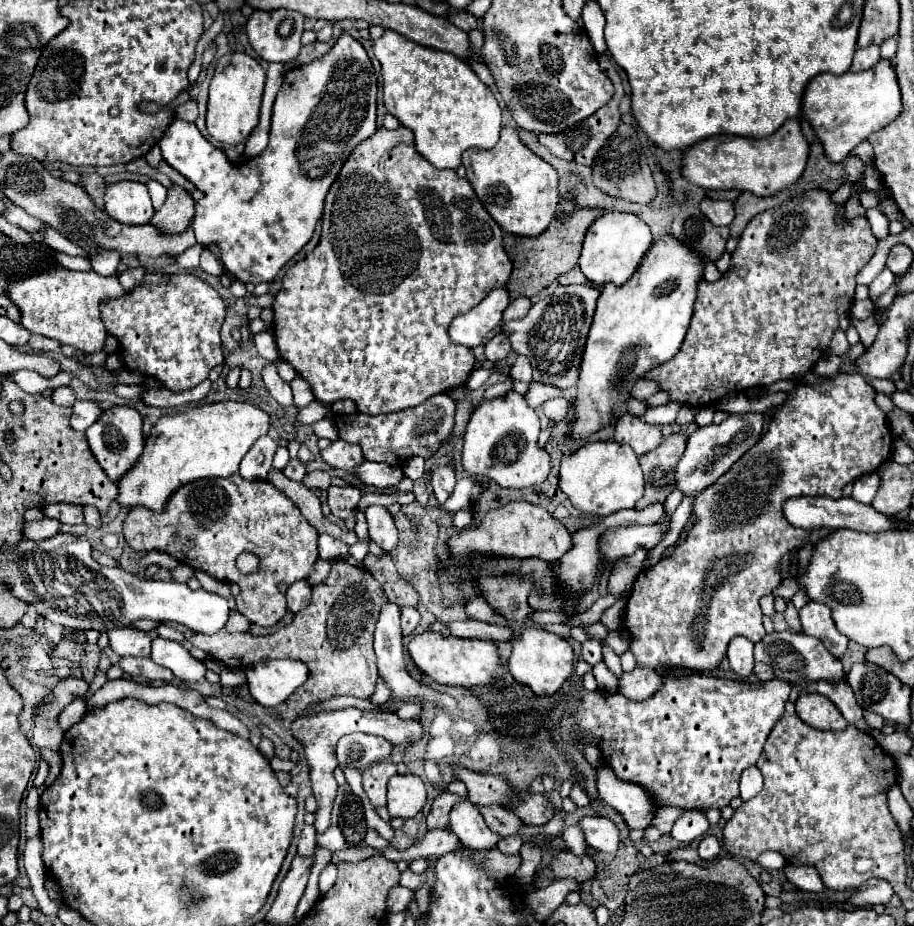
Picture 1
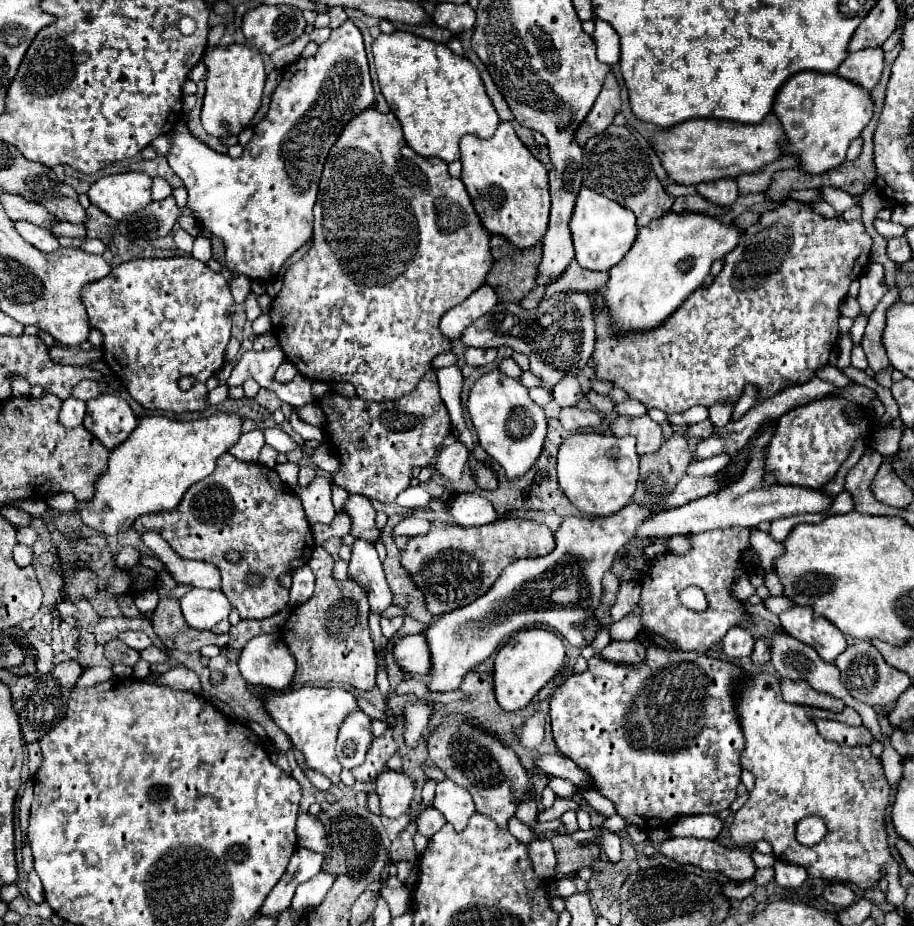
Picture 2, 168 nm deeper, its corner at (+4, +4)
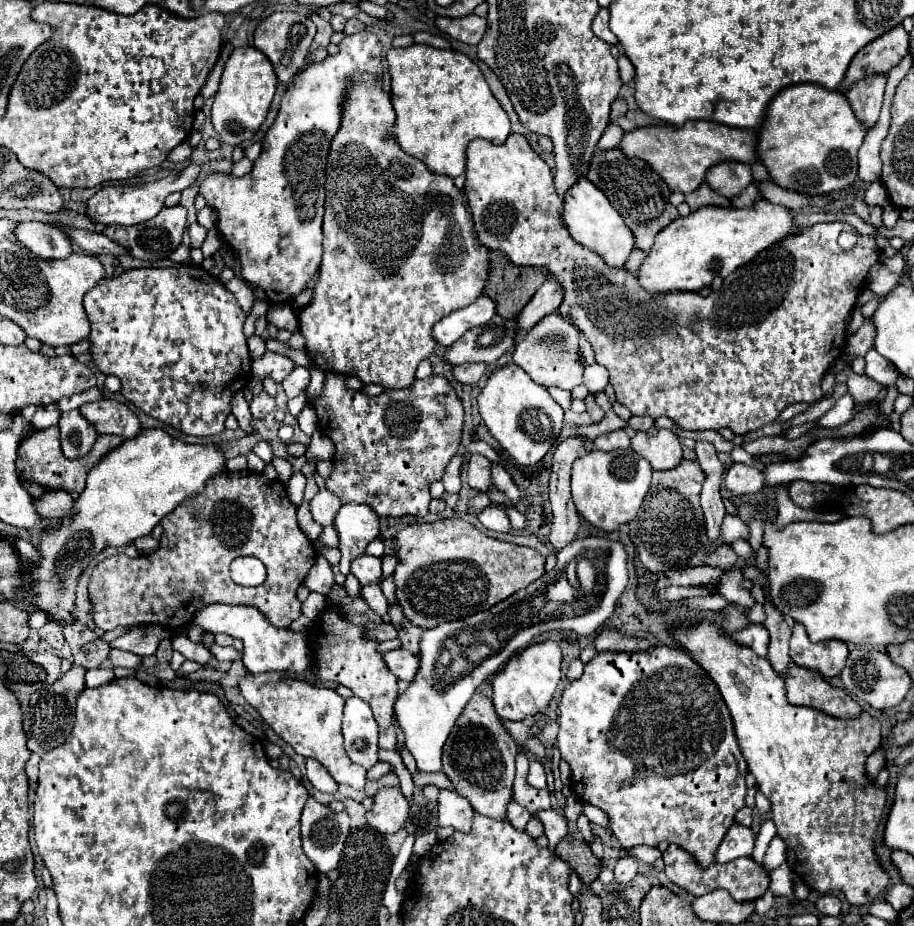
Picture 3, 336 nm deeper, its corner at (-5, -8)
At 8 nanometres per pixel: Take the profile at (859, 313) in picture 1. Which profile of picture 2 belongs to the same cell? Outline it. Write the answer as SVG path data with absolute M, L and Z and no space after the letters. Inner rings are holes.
M860 312L860 314L856 316L856 320L854 320L854 326L852 326L852 330L850 330L854 344L860 344L860 340L862 340L862 334L864 334L864 328L866 328L866 316Z

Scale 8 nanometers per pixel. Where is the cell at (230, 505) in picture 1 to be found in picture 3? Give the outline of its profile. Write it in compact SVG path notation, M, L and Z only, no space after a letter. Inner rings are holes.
M229 472L215 474L205 484L205 490L191 498L193 502L181 502L173 514L167 514L161 520L163 536L159 540L157 552L139 554L137 558L129 558L125 554L115 554L111 558L101 560L89 580L89 600L93 622L101 630L115 628L135 628L143 624L161 624L169 630L185 628L191 624L193 614L209 604L249 604L259 608L273 626L287 628L293 620L301 616L301 602L297 600L297 588L303 584L309 568L313 566L317 552L311 540L297 524L297 508L289 502L285 486L279 480L267 480L259 472ZM191 510L199 510L199 518L191 516ZM239 556L255 556L267 568L267 580L261 586L245 588L231 580L229 564Z

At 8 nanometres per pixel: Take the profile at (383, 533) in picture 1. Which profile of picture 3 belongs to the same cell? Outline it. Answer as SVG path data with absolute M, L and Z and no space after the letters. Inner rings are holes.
M343 504L341 510L335 514L333 528L339 534L339 550L341 550L341 562L339 570L343 576L349 574L349 562L361 554L365 554L365 548L371 540L379 534L379 516L369 510L369 506L361 504Z

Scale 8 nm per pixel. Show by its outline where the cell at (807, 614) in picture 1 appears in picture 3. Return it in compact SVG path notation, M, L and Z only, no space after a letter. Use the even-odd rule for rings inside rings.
M795 624L791 634L791 660L797 666L817 670L825 678L839 676L845 660L847 660L847 644L841 640L823 640L823 642L809 642L805 628L801 624Z

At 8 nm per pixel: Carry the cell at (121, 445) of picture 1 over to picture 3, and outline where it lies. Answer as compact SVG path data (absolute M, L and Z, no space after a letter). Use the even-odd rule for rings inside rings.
M103 398L97 402L87 402L79 408L79 412L89 422L95 422L99 434L117 434L123 438L133 438L141 430L139 418L123 402L117 400Z

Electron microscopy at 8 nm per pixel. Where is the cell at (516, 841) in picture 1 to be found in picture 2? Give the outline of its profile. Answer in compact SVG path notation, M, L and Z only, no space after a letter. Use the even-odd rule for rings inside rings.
M450 718L428 738L428 754L434 766L438 766L452 782L464 786L472 794L476 812L492 818L499 829L507 829L510 816L514 816L518 802L526 794L536 796L534 784L518 756L492 736L486 736L484 732L464 724L462 718Z

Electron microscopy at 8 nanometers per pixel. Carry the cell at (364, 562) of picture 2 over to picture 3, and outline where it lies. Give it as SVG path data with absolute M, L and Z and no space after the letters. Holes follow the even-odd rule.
M363 554L361 558L353 558L351 562L351 574L357 576L359 584L379 584L381 578L381 558Z

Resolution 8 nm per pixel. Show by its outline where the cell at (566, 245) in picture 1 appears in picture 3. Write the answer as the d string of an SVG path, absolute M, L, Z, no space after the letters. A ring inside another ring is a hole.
M489 252L489 278L485 284L485 294L495 300L495 310L499 316L517 318L543 280L547 280L545 270L515 266L503 252Z

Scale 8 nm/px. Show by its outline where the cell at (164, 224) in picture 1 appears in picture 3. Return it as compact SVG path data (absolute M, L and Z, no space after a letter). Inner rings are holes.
M183 206L163 208L155 218L137 226L111 226L103 234L119 242L131 256L141 260L163 260L181 244L187 222L187 210Z

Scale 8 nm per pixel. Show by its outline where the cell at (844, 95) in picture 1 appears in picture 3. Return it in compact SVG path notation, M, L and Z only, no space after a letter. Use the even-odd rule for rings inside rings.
M793 84L781 90L767 106L763 126L757 132L757 160L781 188L797 194L821 196L849 188L857 178L857 150L863 144L865 130L853 116L847 98L837 90L825 90L817 84Z

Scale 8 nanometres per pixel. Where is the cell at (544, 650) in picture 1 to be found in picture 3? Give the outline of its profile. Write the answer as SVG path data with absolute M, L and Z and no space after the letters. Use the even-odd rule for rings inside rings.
M553 640L537 642L511 656L501 672L493 678L493 706L503 720L525 720L541 712L553 698L561 678L561 648Z

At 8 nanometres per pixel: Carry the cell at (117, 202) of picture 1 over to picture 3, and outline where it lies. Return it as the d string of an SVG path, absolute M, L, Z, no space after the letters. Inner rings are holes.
M191 164L187 166L183 172L175 172L163 180L157 182L149 182L149 184L137 184L137 186L105 186L99 192L95 192L89 200L87 200L87 218L91 222L101 222L101 224L119 224L119 226L133 226L133 224L141 224L151 220L153 216L159 214L159 210L165 206L165 198L171 192L181 192L187 186L191 186L199 174L203 172L201 166Z

